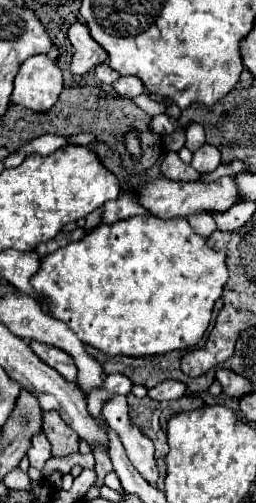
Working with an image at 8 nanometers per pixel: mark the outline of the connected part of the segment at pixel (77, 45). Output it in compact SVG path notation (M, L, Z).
M73 23L67 29L67 37L69 37L73 51L75 51L73 59L71 59L71 67L69 67L71 73L85 75L107 59L107 53L103 51L103 47L99 47L93 41L93 37L89 35L89 31L83 23Z

